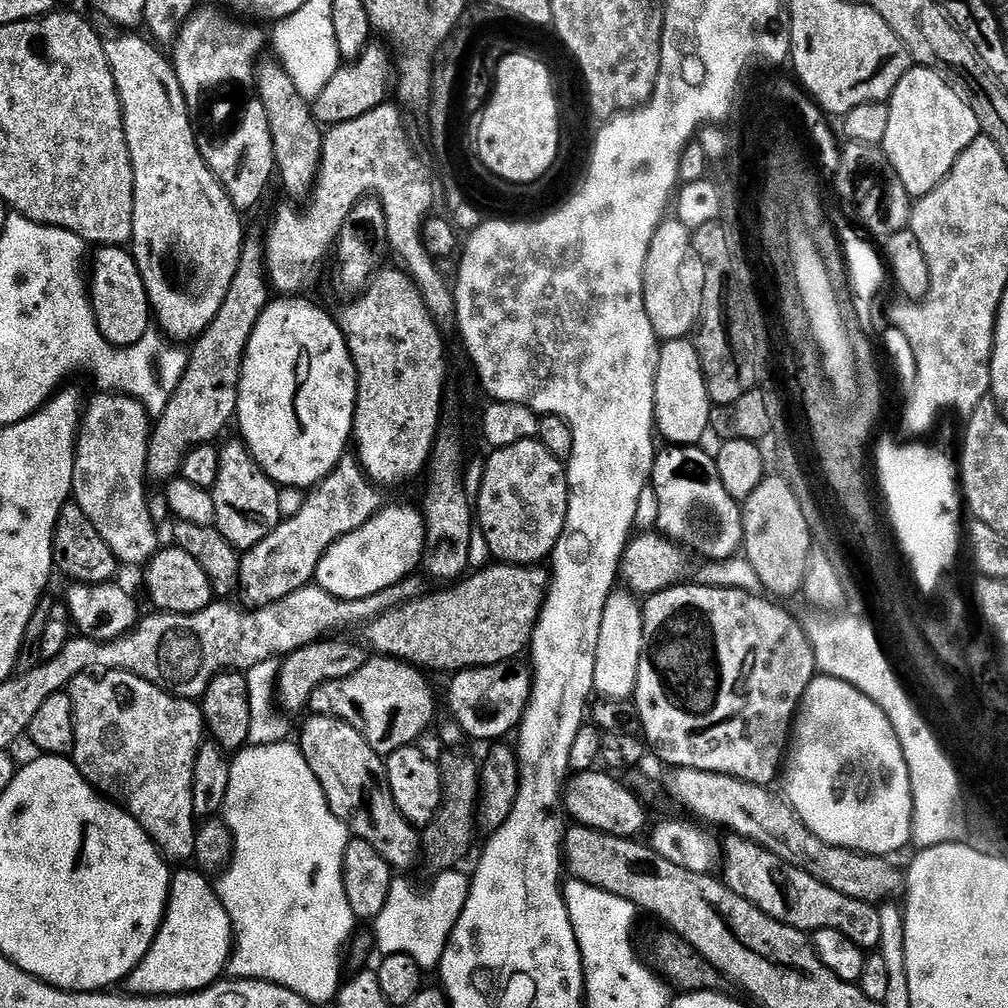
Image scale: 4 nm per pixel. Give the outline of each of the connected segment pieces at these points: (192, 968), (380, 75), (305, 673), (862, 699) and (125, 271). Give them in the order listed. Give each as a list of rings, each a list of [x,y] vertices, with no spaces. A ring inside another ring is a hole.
[[[192,866],[181,868],[184,869],[172,877],[168,906],[158,934],[142,962],[128,975],[126,987],[131,995],[183,996],[209,988],[225,975],[234,937],[224,903],[217,898],[215,887],[203,871]]]
[[[375,42],[371,43],[357,60],[345,63],[337,70],[334,78],[330,78],[330,83],[326,85],[326,90],[322,90],[322,94],[318,94],[318,98],[311,101],[312,113],[316,116],[317,124],[331,126],[362,118],[362,114],[374,110],[389,99],[394,62],[390,60],[389,49],[384,48]]]
[[[321,638],[283,657],[280,674],[276,680],[275,695],[278,697],[279,707],[285,713],[300,711],[303,713],[318,686],[338,678],[346,678],[362,670],[362,666],[370,658],[369,649],[360,642],[355,644],[352,640],[338,639],[342,638]]]
[[[818,674],[806,686],[806,694],[800,700],[796,719],[790,733],[790,743],[786,749],[786,763],[782,768],[784,780],[783,795],[789,804],[802,818],[802,822],[811,832],[818,834],[827,844],[838,844],[841,848],[850,848],[853,852],[865,854],[892,854],[912,839],[912,787],[910,786],[910,770],[906,766],[906,758],[902,754],[902,746],[896,737],[894,726],[890,726],[890,718],[866,694],[862,694],[850,682],[842,682],[833,676]]]
[[[104,246],[99,249],[96,261],[90,264],[90,295],[92,309],[96,312],[98,330],[116,348],[134,346],[153,327],[154,313],[152,303],[148,300],[146,286],[142,282],[142,274],[138,270],[131,251],[124,246]]]

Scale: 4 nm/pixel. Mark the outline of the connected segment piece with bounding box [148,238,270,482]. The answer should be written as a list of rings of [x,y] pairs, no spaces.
[[[245,239],[242,254],[238,258],[238,270],[230,290],[226,290],[226,299],[214,322],[195,341],[190,350],[186,374],[170,406],[166,408],[154,424],[148,441],[148,475],[154,481],[168,482],[181,475],[184,459],[194,448],[208,446],[215,436],[224,432],[224,427],[236,419],[238,394],[240,393],[240,375],[246,346],[262,310],[270,303],[270,285],[268,267],[264,264],[263,239]]]

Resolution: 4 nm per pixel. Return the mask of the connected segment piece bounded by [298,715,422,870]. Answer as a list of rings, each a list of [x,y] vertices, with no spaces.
[[[309,715],[307,719],[298,737],[300,753],[306,758],[310,770],[314,770],[314,778],[318,778],[328,799],[330,810],[345,824],[355,839],[370,842],[370,846],[374,846],[374,850],[378,850],[378,854],[386,858],[392,869],[412,868],[416,863],[419,865],[422,860],[422,836],[401,814],[390,794],[385,757],[379,756],[370,746],[370,742],[366,742],[366,738],[362,738],[358,730],[354,730],[354,726],[338,718]]]

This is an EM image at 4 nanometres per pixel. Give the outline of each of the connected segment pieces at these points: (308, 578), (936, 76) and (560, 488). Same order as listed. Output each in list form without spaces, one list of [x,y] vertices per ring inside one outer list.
[[[346,454],[329,476],[305,495],[298,514],[281,519],[279,526],[262,538],[258,546],[247,549],[240,556],[239,599],[251,609],[264,608],[313,583],[318,562],[330,546],[346,534],[366,526],[366,522],[385,507],[386,500],[380,495],[381,489],[369,480],[359,459]]]
[[[919,66],[909,67],[908,72],[900,79],[892,92],[892,99],[887,101],[890,122],[886,122],[886,138],[882,151],[888,157],[890,166],[898,174],[900,187],[909,197],[919,198],[930,194],[948,177],[954,162],[981,135],[978,118],[974,118],[974,110],[960,96],[959,91],[949,84],[940,73],[932,68]]]
[[[539,439],[523,440],[522,442],[514,442],[514,446],[506,446],[505,448],[497,448],[491,453],[492,457],[484,460],[484,477],[481,482],[481,490],[474,499],[474,516],[478,521],[478,527],[482,534],[485,535],[486,544],[489,547],[491,555],[497,561],[506,564],[530,564],[539,565],[541,562],[547,561],[551,557],[552,552],[556,549],[558,538],[562,534],[564,524],[566,523],[566,514],[568,513],[568,470],[567,467],[558,458],[554,458],[554,454],[550,454],[550,450],[546,450],[546,446],[540,444]]]

